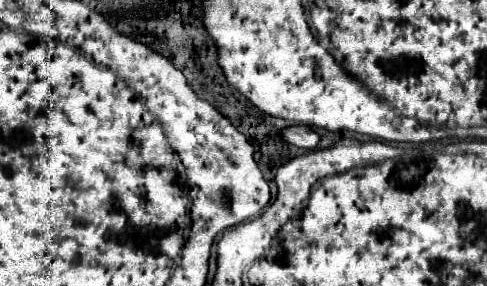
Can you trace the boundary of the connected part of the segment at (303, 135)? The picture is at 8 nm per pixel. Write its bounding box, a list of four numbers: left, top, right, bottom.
[278,126,320,148]

